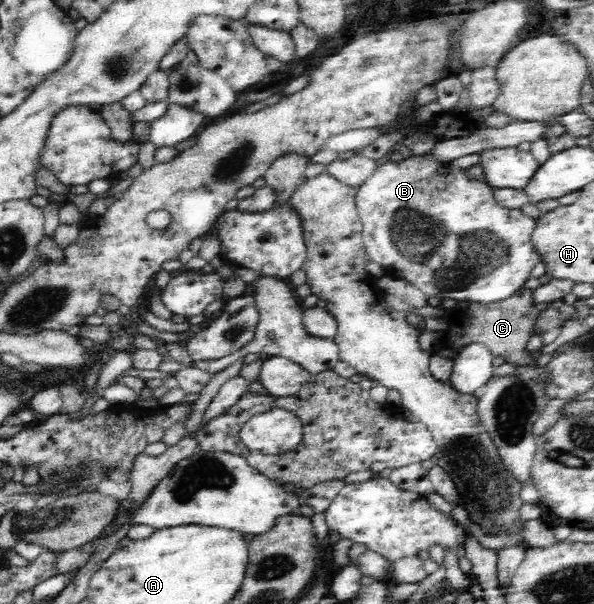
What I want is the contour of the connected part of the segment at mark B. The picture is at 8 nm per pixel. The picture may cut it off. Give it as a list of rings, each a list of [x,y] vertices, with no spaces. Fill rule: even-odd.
[[[430,154],[412,155],[402,158],[399,162],[388,162],[377,165],[374,173],[358,188],[355,195],[355,204],[358,208],[359,220],[363,224],[362,235],[364,235],[364,247],[368,249],[368,253],[376,263],[380,265],[394,265],[390,267],[390,271],[385,272],[385,276],[392,277],[393,279],[404,279],[408,283],[412,283],[419,291],[429,297],[440,297],[442,300],[445,298],[454,299],[456,301],[466,300],[478,303],[494,303],[495,301],[502,301],[507,297],[512,296],[514,293],[523,289],[525,283],[531,279],[531,273],[537,263],[540,263],[538,251],[534,246],[532,240],[532,233],[536,227],[537,221],[527,217],[522,213],[521,209],[510,209],[501,207],[494,198],[494,188],[488,185],[486,180],[471,179],[468,177],[466,170],[455,167],[452,161],[444,162],[430,156]],[[404,261],[410,263],[418,263],[422,267],[412,267],[406,269],[402,267]]]

